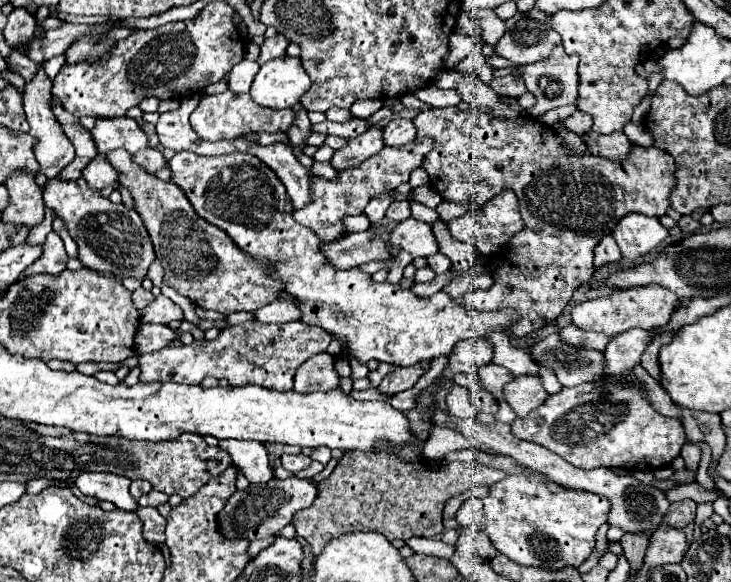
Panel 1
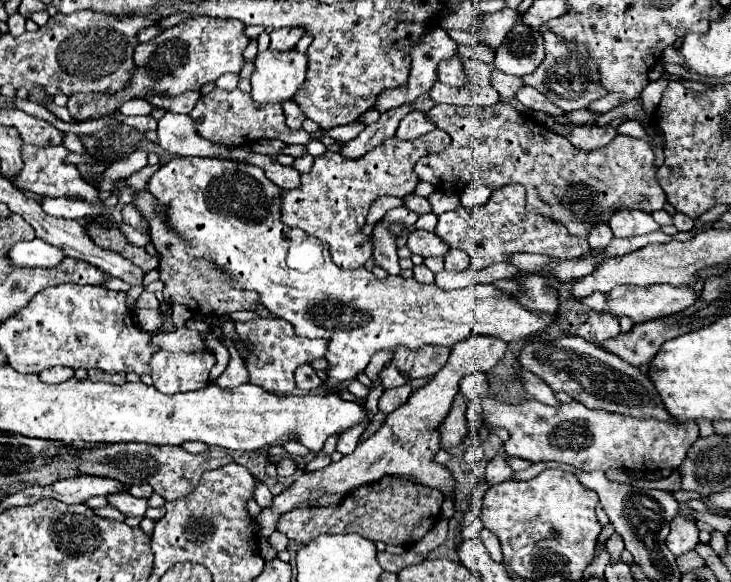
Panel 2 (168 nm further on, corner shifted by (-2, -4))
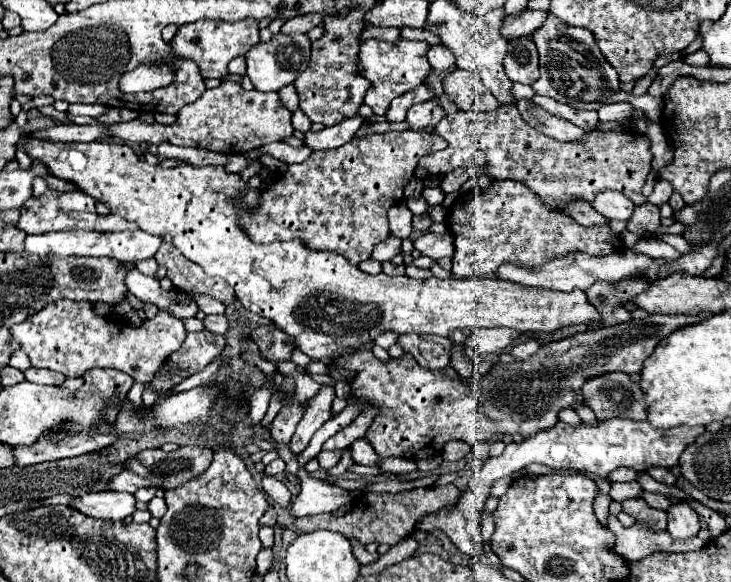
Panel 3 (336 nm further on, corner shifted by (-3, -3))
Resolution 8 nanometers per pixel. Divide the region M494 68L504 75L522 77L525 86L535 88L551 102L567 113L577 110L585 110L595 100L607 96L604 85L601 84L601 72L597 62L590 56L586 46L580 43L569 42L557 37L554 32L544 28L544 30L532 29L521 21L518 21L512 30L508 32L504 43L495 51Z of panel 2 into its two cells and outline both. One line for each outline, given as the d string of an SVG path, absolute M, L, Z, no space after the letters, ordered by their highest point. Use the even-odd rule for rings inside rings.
M518 21L512 27L512 30L508 32L504 43L497 48L495 53L494 68L504 73L504 75L523 77L532 74L545 57L542 30L532 29L523 22Z
M544 28L542 33L545 57L536 71L522 77L525 86L535 88L556 107L560 107L567 113L585 110L589 104L595 103L595 100L608 95L609 92L600 81L599 66L590 56L586 46L557 37L547 28Z

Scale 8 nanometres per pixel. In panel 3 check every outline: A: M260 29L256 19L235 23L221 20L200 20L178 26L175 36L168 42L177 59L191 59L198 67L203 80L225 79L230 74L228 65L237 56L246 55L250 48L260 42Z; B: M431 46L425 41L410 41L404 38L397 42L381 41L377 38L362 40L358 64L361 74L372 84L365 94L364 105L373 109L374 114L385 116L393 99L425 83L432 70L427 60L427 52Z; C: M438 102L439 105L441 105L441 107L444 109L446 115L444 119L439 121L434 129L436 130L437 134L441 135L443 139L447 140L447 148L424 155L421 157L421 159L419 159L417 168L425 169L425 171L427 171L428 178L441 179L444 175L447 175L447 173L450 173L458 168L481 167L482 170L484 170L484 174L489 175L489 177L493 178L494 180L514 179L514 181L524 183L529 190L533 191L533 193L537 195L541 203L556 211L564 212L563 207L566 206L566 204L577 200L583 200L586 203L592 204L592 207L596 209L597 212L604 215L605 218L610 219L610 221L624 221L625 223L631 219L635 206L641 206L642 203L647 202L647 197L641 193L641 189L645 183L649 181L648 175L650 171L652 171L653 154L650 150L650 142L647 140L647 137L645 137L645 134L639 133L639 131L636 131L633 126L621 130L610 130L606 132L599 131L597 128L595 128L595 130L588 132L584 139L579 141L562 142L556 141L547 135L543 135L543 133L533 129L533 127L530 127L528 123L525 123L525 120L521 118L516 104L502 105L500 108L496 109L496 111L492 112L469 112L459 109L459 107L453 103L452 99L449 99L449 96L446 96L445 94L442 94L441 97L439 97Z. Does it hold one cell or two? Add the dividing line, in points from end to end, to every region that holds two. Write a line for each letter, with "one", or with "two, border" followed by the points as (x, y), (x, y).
A: one
B: one
C: two, border (592, 204), (594, 197), (601, 190), (609, 188), (622, 192), (636, 205)

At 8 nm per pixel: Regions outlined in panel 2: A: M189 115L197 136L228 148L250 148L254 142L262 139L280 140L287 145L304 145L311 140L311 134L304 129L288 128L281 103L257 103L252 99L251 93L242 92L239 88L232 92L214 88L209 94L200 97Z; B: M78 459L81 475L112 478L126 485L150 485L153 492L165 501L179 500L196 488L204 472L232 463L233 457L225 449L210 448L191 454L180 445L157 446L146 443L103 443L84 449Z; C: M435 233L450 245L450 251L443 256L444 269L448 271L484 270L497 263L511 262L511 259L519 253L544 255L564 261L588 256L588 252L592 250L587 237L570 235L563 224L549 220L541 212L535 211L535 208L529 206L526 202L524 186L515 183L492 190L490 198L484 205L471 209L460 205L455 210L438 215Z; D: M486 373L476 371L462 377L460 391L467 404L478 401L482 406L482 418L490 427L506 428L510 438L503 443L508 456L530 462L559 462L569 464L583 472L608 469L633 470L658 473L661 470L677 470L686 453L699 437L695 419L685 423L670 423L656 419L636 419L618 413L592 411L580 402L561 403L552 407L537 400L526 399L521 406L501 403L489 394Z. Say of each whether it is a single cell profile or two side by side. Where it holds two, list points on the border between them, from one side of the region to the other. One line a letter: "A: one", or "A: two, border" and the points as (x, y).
A: one
B: one
C: two, border (451, 249), (459, 249), (468, 257), (469, 268)
D: one

